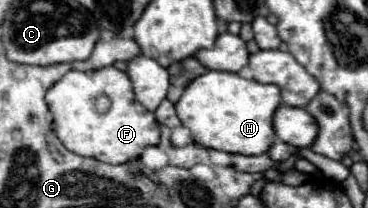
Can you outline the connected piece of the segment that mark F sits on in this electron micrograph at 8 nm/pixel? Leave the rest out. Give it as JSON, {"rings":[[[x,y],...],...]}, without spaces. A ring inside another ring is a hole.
{"rings":[[[113,66],[95,72],[69,70],[47,90],[45,102],[53,114],[53,130],[57,138],[67,150],[79,156],[89,156],[107,164],[123,164],[139,158],[143,148],[159,144],[159,124],[155,116],[135,100],[129,76]],[[99,94],[111,98],[111,110],[107,114],[99,114],[93,108],[93,98]]]}

